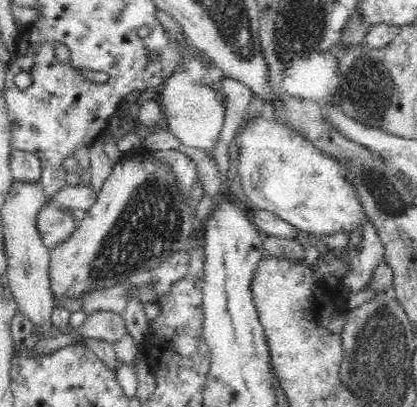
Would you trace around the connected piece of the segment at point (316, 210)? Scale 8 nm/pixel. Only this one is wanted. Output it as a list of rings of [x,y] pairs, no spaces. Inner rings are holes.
[[[264,112],[261,116],[244,121],[237,129],[234,141],[238,146],[239,159],[235,187],[244,191],[250,208],[270,211],[299,231],[321,236],[333,235],[338,231],[355,232],[363,222],[368,221],[352,183],[346,178],[348,169],[338,161],[323,155],[318,147],[288,125],[283,125]]]

